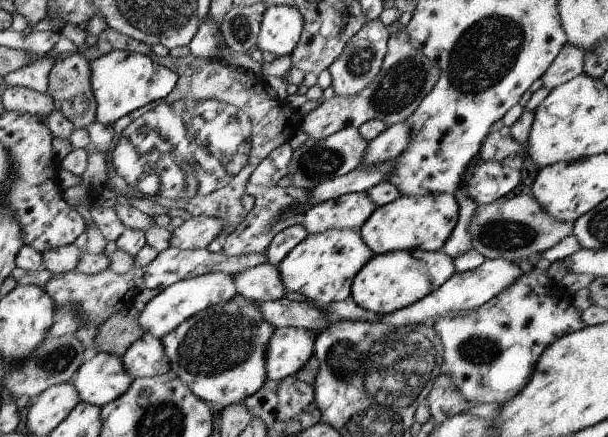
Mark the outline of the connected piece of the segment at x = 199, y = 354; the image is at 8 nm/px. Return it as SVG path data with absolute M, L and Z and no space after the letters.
M210 272L186 278L165 287L150 299L139 312L138 323L144 333L157 337L169 361L169 369L181 379L197 397L220 408L243 402L267 380L265 374L265 347L272 332L279 327L304 328L319 332L330 323L331 315L308 300L274 300L249 302L236 293L233 274Z

